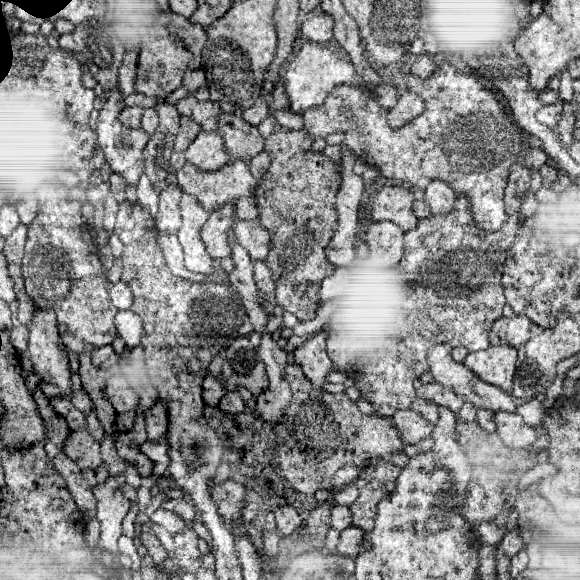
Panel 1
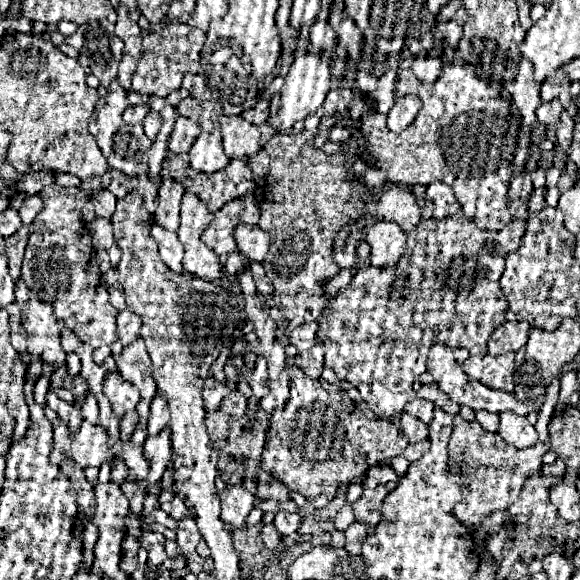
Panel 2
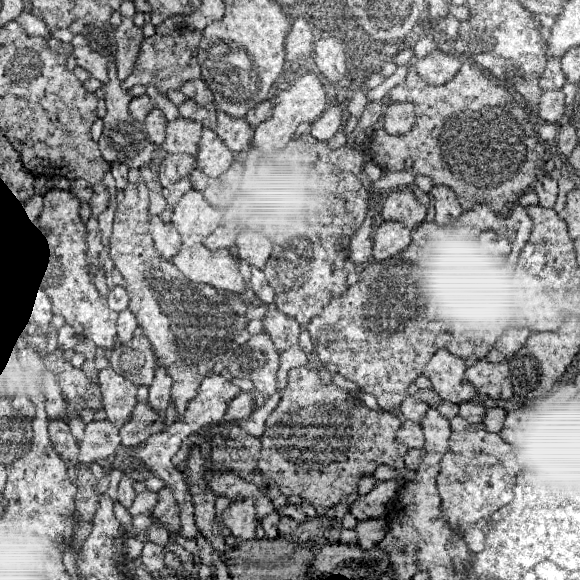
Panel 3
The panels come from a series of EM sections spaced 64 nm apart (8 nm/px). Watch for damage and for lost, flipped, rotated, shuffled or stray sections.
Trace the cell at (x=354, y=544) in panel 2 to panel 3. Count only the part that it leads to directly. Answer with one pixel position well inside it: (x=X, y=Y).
(x=370, y=532)

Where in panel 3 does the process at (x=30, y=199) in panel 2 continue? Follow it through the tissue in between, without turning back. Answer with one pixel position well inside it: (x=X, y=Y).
(x=32, y=211)

